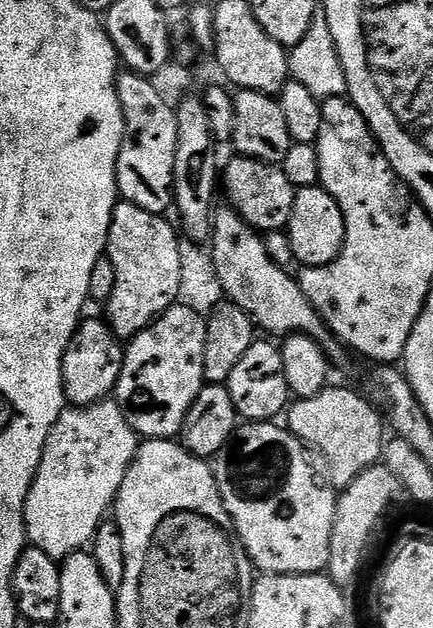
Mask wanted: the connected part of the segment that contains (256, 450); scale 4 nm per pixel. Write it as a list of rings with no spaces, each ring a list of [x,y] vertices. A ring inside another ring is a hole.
[[[274,421],[243,422],[226,442],[226,448],[213,460],[214,480],[222,504],[238,530],[242,548],[259,572],[267,575],[316,575],[328,568],[338,495],[327,476],[318,475],[306,444],[285,426],[278,425]]]

